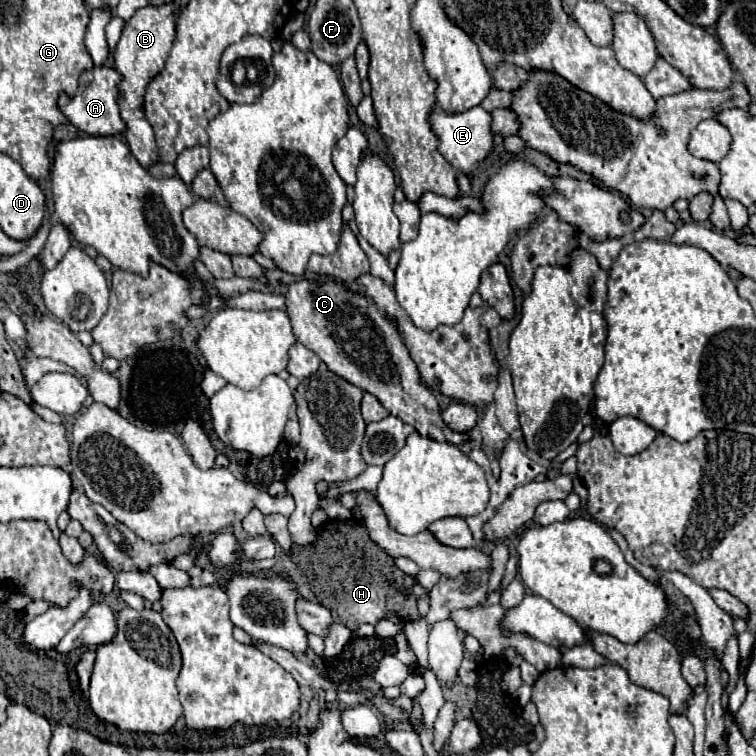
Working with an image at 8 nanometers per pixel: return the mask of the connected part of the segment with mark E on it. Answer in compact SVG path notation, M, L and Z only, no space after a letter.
M434 106L430 112L430 128L432 132L438 136L440 144L438 150L440 154L458 170L464 172L468 176L472 176L472 164L484 162L484 158L490 154L492 150L492 116L482 108L482 106L474 106L470 110L464 112L456 112L456 114L448 114L444 112L440 106Z

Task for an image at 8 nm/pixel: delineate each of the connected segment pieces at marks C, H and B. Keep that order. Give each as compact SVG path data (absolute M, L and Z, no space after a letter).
M300 280L288 288L286 312L292 320L296 340L326 362L334 374L376 396L390 414L414 426L422 436L438 442L450 440L452 432L440 416L436 396L422 384L420 372L398 330L380 314L372 300L348 292L340 284Z
M354 518L344 522L324 522L312 544L292 544L290 560L310 582L310 588L320 604L330 608L334 620L350 630L356 630L364 622L376 624L390 614L398 614L404 622L420 618L412 594L402 594L402 590L410 590L412 580L394 564L394 560L388 558L388 554L384 554L384 550L380 550L380 546L376 546L376 542L370 540L364 526Z
M166 2L160 6L148 4L136 10L136 14L130 20L126 20L122 36L114 50L114 68L122 74L122 82L118 84L118 92L120 92L118 104L120 104L120 116L126 122L124 136L126 136L126 142L132 154L146 168L158 162L158 150L156 150L154 130L148 124L146 114L144 114L144 94L146 94L146 86L150 84L150 80L158 76L164 68L164 60L174 44L178 16L180 16L180 10L176 2Z

